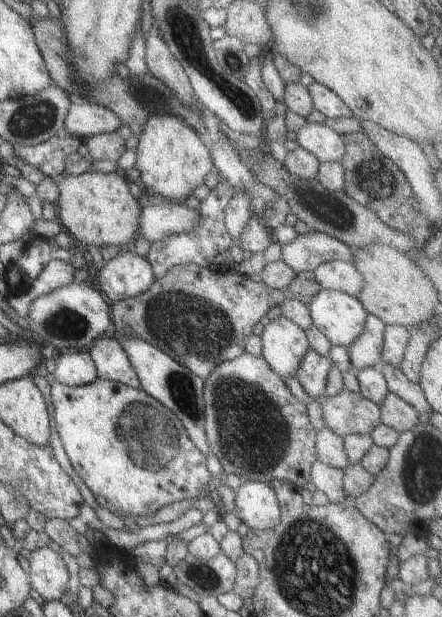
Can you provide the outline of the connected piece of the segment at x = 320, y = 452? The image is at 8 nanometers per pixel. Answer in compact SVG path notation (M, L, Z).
M325 426L315 433L314 453L316 460L335 468L345 468L348 462L344 453L342 436L335 434Z

